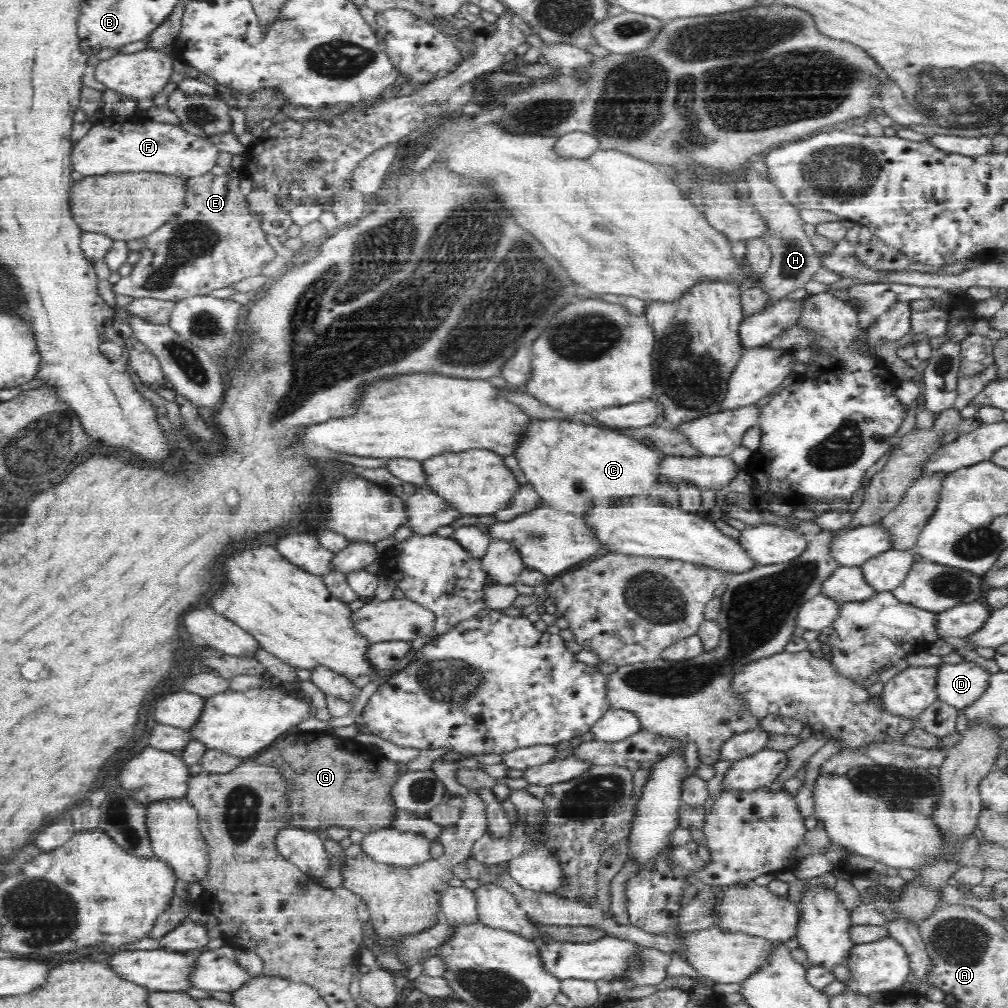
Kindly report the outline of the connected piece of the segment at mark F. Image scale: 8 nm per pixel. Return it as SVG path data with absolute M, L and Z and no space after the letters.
M143 117L140 120L130 120L122 124L114 124L110 128L106 126L93 126L75 143L71 154L71 167L74 172L80 172L84 177L95 177L108 173L127 173L134 171L156 171L166 174L184 175L184 177L197 177L209 172L217 163L218 149L207 137L200 137L189 132L184 132L182 127L174 124L160 124L160 122L148 122Z

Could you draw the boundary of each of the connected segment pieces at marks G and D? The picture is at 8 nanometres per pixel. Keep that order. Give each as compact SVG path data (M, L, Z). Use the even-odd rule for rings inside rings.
M293 731L284 738L275 740L270 747L254 756L254 759L261 764L276 765L284 769L286 777L292 781L290 799L292 799L294 816L290 827L310 831L324 831L324 828L332 823L346 826L349 830L360 830L363 834L392 826L396 818L396 810L400 808L396 805L391 790L398 777L408 771L407 763L389 760L379 750L360 744L354 738L316 732Z
M972 661L958 664L943 663L938 674L939 700L948 702L957 710L966 710L985 696L991 686L992 674Z

